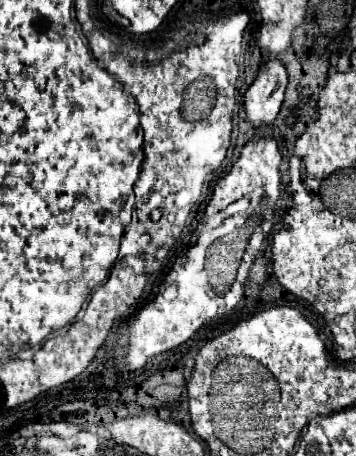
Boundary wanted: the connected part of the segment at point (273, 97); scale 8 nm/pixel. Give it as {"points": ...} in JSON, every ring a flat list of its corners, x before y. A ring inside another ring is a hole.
{"points":[[270,60,260,68,258,78,244,96,246,120,254,128,260,128,262,124,272,124,276,120,284,102,286,82,286,68,278,60]]}

